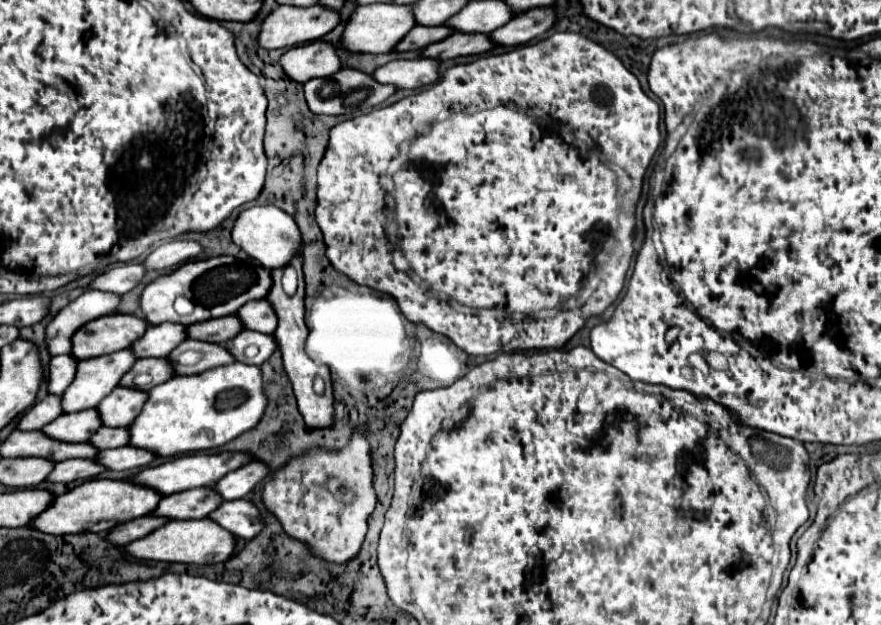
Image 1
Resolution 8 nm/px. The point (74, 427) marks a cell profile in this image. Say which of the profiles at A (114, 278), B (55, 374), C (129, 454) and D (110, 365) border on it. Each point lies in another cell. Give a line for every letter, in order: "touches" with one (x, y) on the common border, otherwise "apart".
A: apart
B: apart
C: apart
D: touches (80, 410)

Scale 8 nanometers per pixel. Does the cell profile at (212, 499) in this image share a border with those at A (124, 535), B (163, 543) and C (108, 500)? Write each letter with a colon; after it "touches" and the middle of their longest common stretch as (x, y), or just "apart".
A: touches (160, 515)
B: touches (189, 519)
C: touches (157, 505)

